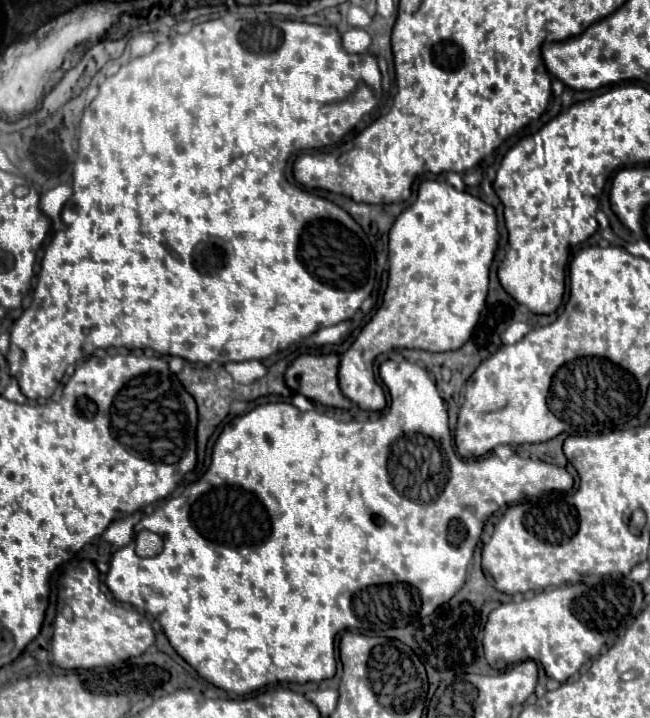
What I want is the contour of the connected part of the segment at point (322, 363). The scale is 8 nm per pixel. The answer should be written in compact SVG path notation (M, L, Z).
M334 352L320 356L304 354L288 366L284 374L286 386L312 402L348 410L352 402L338 388L338 364L340 356Z

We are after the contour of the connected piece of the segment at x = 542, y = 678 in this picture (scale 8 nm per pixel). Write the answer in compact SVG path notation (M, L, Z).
M540 666L538 670L538 684L535 688L536 697L542 698L546 694L546 692L550 692L551 690L554 690L556 688L560 688L562 684L549 678L543 667Z

